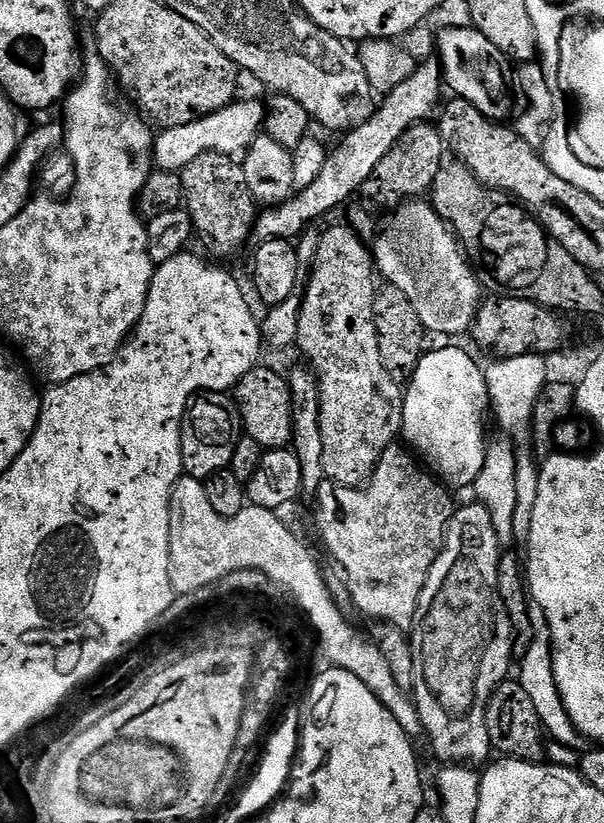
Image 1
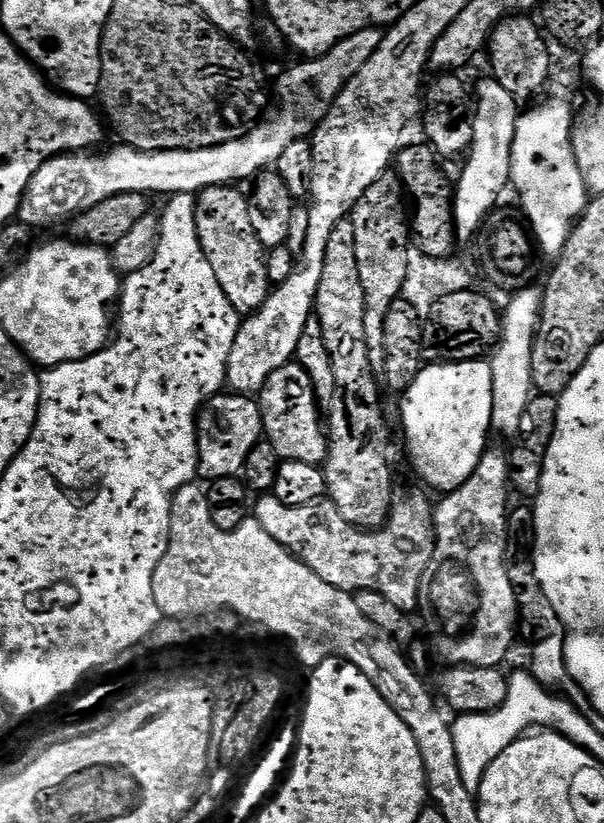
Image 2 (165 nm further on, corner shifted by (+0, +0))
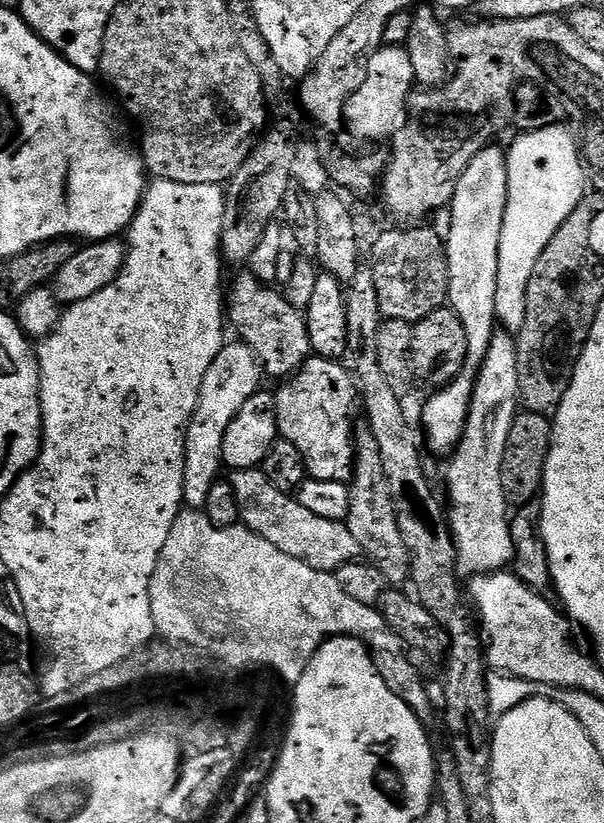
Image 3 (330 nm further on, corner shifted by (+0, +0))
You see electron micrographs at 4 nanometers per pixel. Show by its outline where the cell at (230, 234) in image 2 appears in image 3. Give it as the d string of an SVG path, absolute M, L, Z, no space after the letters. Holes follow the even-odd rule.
M244 270L226 292L226 320L236 327L242 343L258 358L263 375L287 378L300 371L313 355L310 334L306 330L304 312L287 301L283 291L263 284L257 276ZM276 291L276 292L275 292Z

